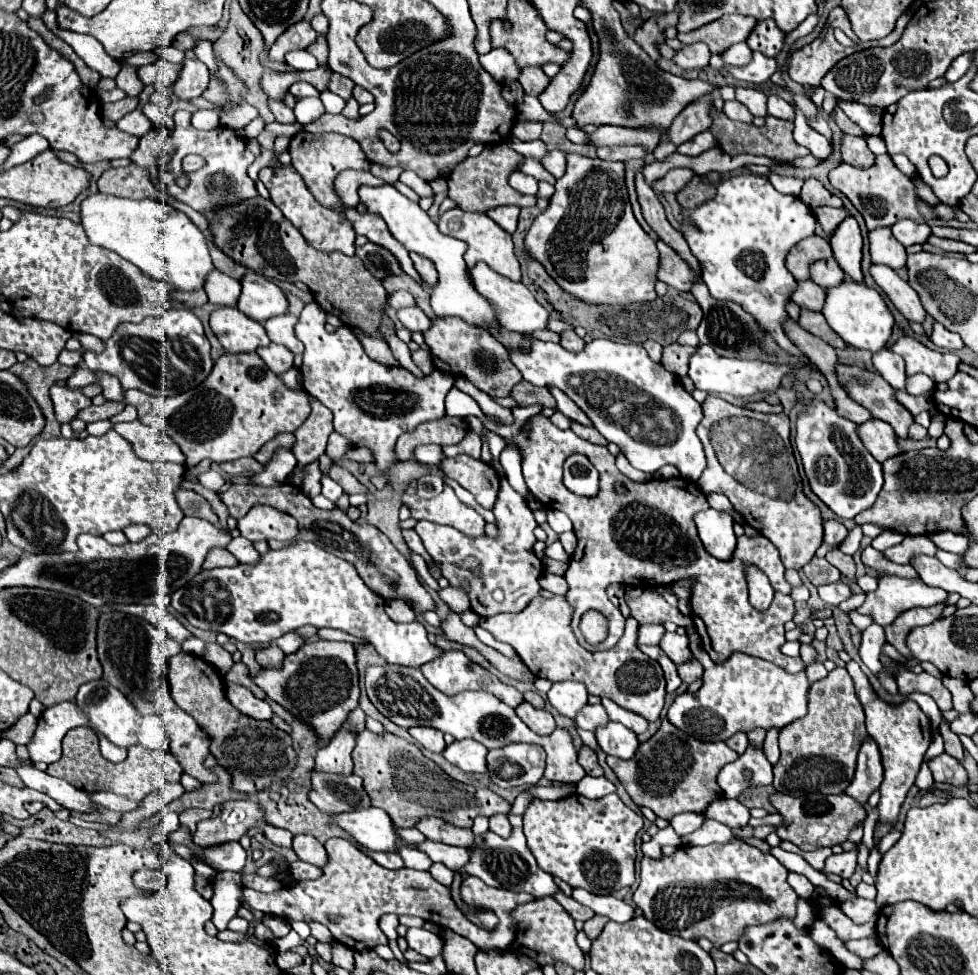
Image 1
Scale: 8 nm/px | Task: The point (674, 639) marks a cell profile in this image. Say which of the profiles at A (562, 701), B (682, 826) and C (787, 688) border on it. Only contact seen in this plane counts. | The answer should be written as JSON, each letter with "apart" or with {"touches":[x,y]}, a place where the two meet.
{"A":"apart","B":"apart","C":{"touches":[688,646]}}

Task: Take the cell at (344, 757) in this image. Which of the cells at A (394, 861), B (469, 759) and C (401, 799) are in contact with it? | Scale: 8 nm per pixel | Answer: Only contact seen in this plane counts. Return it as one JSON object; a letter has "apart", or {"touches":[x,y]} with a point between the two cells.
{"A":"apart","B":"apart","C":{"touches":[351,753]}}

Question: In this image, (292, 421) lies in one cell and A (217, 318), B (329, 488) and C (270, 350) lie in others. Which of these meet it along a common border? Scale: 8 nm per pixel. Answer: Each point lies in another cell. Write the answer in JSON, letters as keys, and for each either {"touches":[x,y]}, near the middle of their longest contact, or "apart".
{"A":{"touches":[239,352]},"B":"apart","C":{"touches":[266,364]}}

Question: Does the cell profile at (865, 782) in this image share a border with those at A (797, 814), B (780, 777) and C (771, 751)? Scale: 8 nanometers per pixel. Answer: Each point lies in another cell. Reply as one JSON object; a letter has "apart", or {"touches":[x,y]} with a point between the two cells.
{"A":{"touches":[854,799]},"B":{"touches":[856,764]},"C":"apart"}

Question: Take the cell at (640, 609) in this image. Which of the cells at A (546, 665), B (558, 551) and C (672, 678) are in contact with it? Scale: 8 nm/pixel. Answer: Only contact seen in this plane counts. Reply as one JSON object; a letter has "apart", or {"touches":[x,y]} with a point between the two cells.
{"A":{"touches":[635,619]},"B":"apart","C":"apart"}

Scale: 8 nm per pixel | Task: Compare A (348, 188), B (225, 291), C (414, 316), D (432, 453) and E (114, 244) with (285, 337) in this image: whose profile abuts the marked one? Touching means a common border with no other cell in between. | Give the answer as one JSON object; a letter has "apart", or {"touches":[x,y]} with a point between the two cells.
{"A":"apart","B":"apart","C":"apart","D":"apart","E":"apart"}

